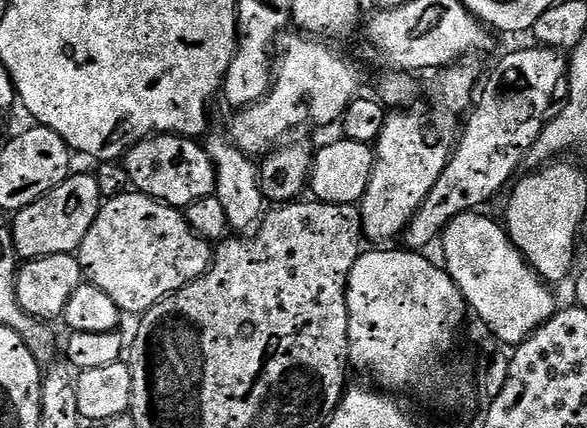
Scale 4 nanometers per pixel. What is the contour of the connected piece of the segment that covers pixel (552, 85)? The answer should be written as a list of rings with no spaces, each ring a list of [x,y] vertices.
[[[533,47],[508,53],[495,66],[494,73],[487,80],[485,77],[484,87],[469,113],[470,121],[468,116],[444,174],[436,178],[432,194],[424,198],[420,210],[406,227],[407,249],[426,250],[433,240],[435,243],[441,237],[452,218],[485,209],[485,204],[515,179],[514,171],[527,163],[532,146],[551,115],[550,103],[558,92],[558,83],[561,80],[563,83],[568,72],[567,57],[559,49]]]

